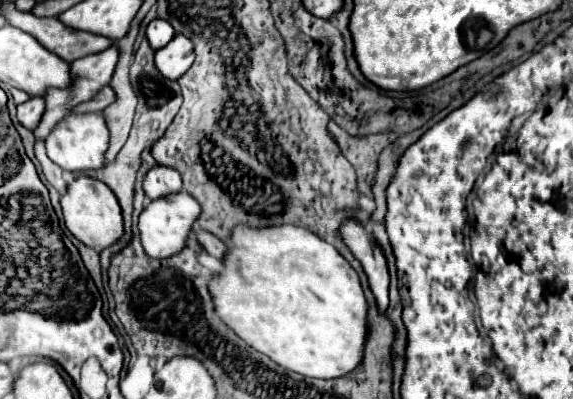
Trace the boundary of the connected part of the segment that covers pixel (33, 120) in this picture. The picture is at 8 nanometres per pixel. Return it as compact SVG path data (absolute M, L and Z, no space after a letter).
M31 97L25 103L17 105L17 119L23 127L35 129L39 125L43 111L45 111L45 99L43 97Z

